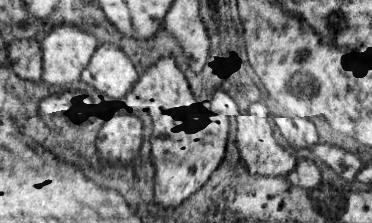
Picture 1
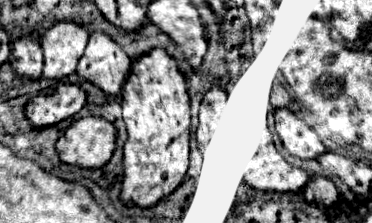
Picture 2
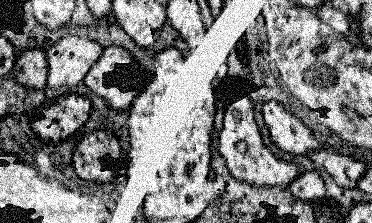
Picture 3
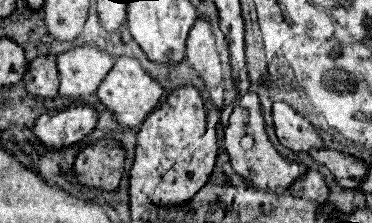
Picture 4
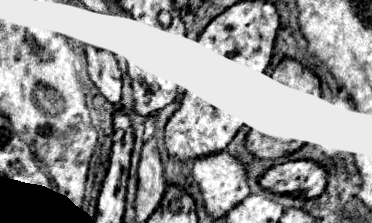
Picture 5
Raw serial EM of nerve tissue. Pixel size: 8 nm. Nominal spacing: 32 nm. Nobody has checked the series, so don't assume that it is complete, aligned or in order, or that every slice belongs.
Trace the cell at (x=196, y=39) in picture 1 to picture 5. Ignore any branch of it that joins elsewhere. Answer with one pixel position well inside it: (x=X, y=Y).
(x=151, y=176)

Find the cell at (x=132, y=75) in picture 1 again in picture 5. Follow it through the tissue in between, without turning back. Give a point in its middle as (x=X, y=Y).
(x=220, y=179)

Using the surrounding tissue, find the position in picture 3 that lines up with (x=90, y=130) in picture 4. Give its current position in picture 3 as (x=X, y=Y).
(x=82, y=123)

